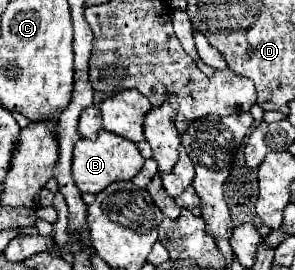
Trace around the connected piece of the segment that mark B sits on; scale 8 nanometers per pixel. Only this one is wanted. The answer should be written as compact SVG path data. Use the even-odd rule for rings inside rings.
M100 130L96 140L80 138L76 142L74 156L72 156L72 178L82 192L96 194L114 180L130 180L142 168L142 164L144 164L144 158L134 142L122 136L116 136L112 132Z

